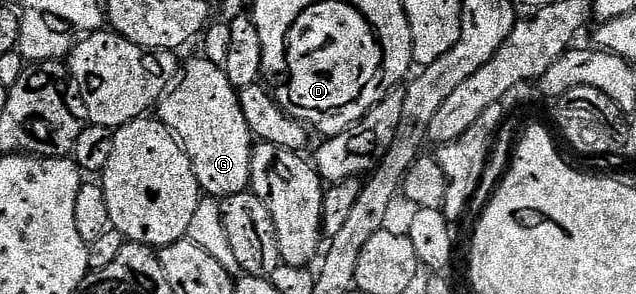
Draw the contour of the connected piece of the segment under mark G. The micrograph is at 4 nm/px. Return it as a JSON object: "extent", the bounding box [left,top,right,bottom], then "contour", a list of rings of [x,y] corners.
{"extent":[159,59,254,199],"contour":[[[209,59],[194,62],[189,67],[188,74],[186,73],[187,69],[183,74],[184,82],[182,77],[179,84],[159,102],[159,120],[180,138],[188,158],[192,161],[194,175],[198,179],[201,190],[209,198],[227,199],[235,196],[236,193],[245,192],[252,185],[254,134],[246,121],[244,108],[240,106],[238,89],[228,73]]]}

